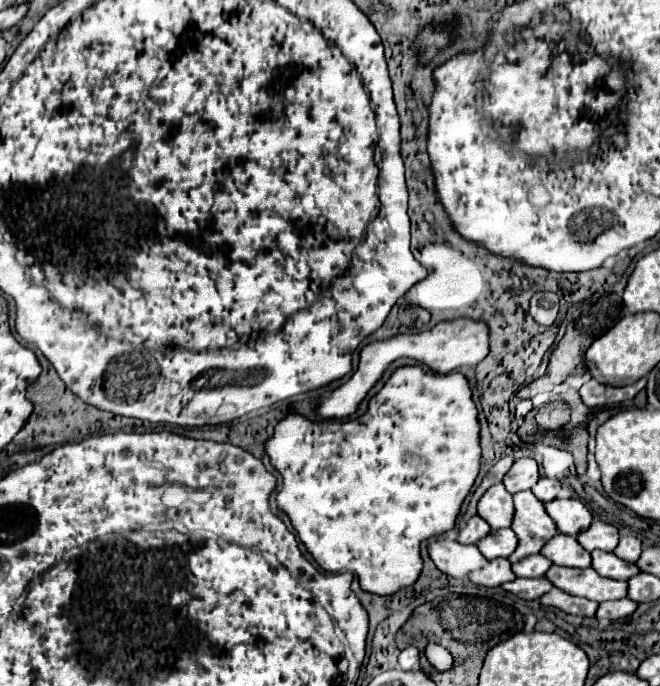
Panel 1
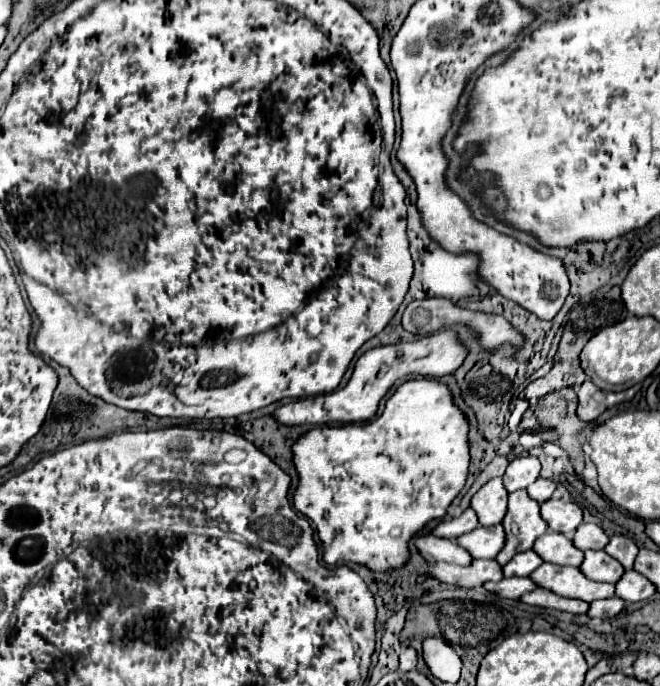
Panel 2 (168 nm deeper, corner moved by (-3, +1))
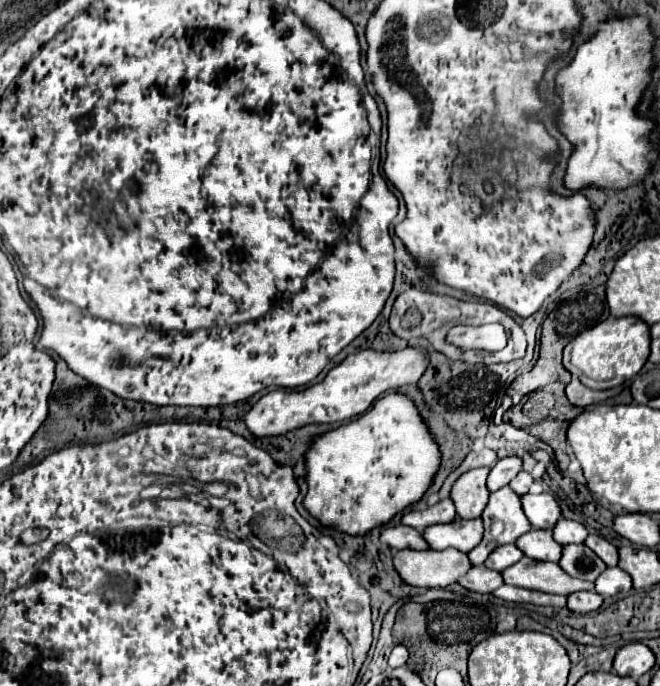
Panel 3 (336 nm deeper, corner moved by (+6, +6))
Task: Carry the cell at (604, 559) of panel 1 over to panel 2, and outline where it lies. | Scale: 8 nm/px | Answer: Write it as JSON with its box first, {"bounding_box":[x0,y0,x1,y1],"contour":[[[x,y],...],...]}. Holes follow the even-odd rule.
{"bounding_box":[581,551,625,583],"contour":[[[587,551],[585,561],[581,563],[581,571],[593,581],[607,583],[617,583],[625,573],[625,569],[619,567],[619,563],[615,563],[615,559],[611,559],[611,555],[605,551]]]}

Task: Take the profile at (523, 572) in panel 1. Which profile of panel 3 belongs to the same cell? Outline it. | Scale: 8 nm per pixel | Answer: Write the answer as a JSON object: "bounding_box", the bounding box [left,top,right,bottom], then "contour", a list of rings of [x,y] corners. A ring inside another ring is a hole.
{"bounding_box":[484,544,524,572],"contour":[[[504,544],[504,546],[498,546],[498,548],[486,558],[484,566],[490,568],[490,570],[498,570],[498,572],[502,572],[504,568],[516,564],[522,556],[524,556],[524,554],[522,554],[514,544]]]}

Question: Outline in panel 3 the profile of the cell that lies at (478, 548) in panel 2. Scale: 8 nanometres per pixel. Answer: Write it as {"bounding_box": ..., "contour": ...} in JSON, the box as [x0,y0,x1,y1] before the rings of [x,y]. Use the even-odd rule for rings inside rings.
{"bounding_box":[422,518,484,552],"contour":[[[456,518],[454,522],[448,522],[448,524],[426,526],[426,532],[422,532],[422,536],[432,550],[456,548],[456,550],[468,552],[474,546],[478,546],[478,542],[482,540],[482,532],[484,528],[480,518],[474,518],[474,520]]]}

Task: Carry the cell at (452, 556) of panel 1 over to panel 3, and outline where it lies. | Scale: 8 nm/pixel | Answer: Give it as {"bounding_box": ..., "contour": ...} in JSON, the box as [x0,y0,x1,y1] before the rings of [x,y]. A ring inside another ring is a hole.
{"bounding_box":[380,526,428,550],"contour":[[[388,526],[380,532],[380,540],[384,544],[388,544],[392,550],[404,550],[404,548],[412,548],[412,550],[426,550],[428,544],[422,542],[422,534],[410,526]]]}

